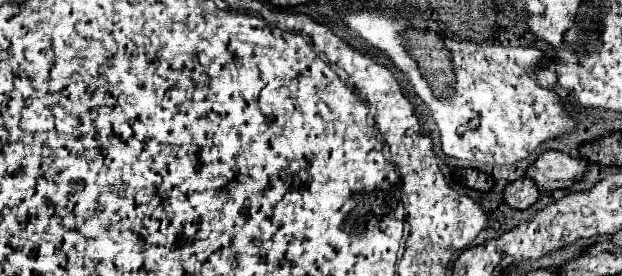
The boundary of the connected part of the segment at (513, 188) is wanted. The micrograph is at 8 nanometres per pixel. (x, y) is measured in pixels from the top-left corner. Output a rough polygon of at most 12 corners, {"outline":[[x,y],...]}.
{"outline":[[530,179],[506,185],[504,203],[526,209],[536,203],[538,189]]}

